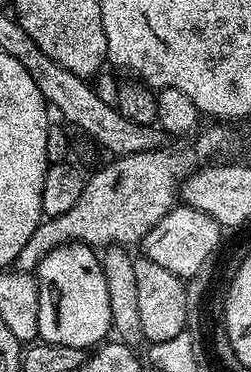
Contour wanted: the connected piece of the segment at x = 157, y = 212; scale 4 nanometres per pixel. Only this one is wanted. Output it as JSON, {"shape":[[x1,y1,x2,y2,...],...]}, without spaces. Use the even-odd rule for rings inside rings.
{"shape":[[213,126,217,127,209,127,202,133,193,151,162,149,131,153,114,158,109,161,113,163,99,168,94,175,90,174,86,178,83,194,72,209,67,209,67,213,59,213,59,217,54,219,42,218,35,233,31,233,31,241,27,241,27,245,23,245,19,252,16,270,36,272,43,256,65,243,85,243,94,249,140,244,141,238,151,231,151,225,155,225,171,208,178,206,183,180,192,175,202,161,228,156,225,154,233,143,233,135,225,128,228,126]]}

